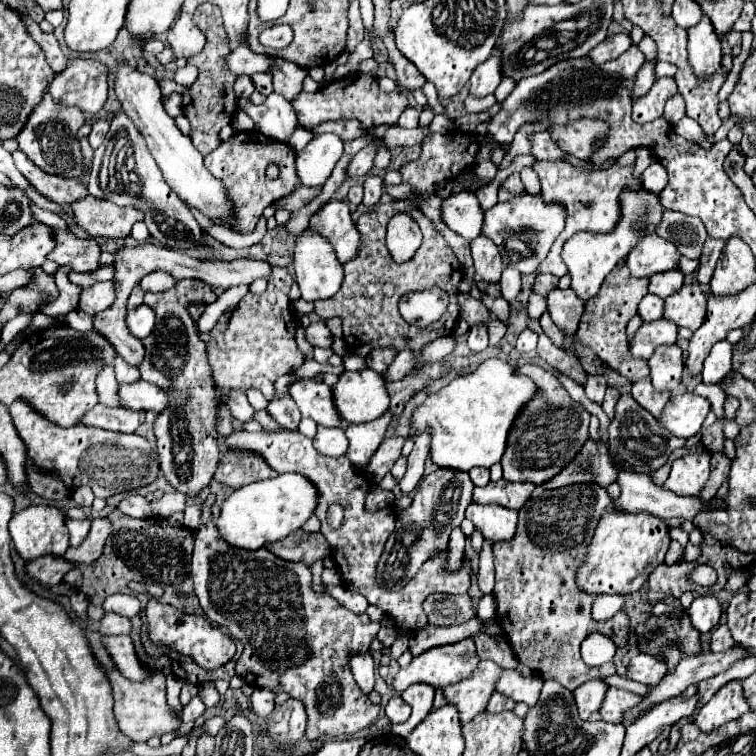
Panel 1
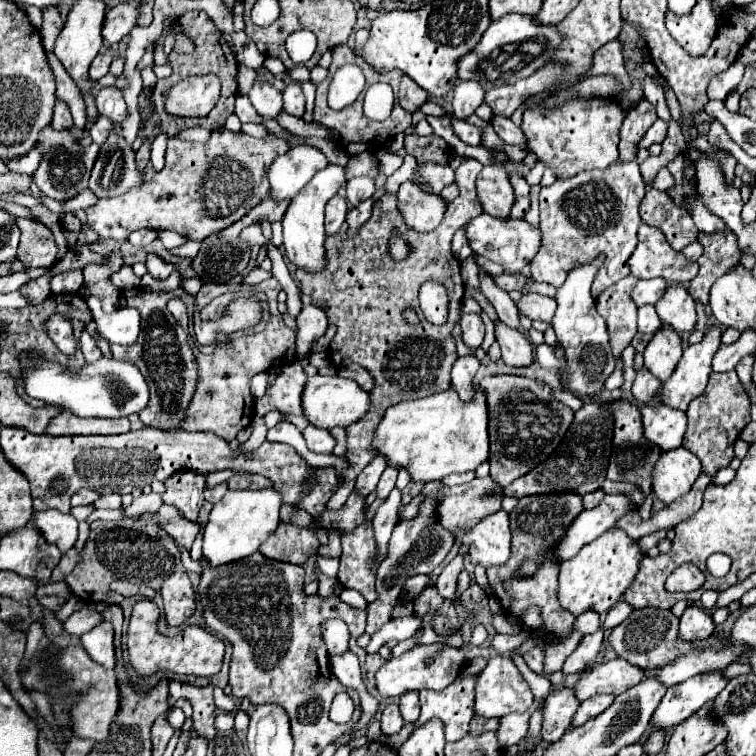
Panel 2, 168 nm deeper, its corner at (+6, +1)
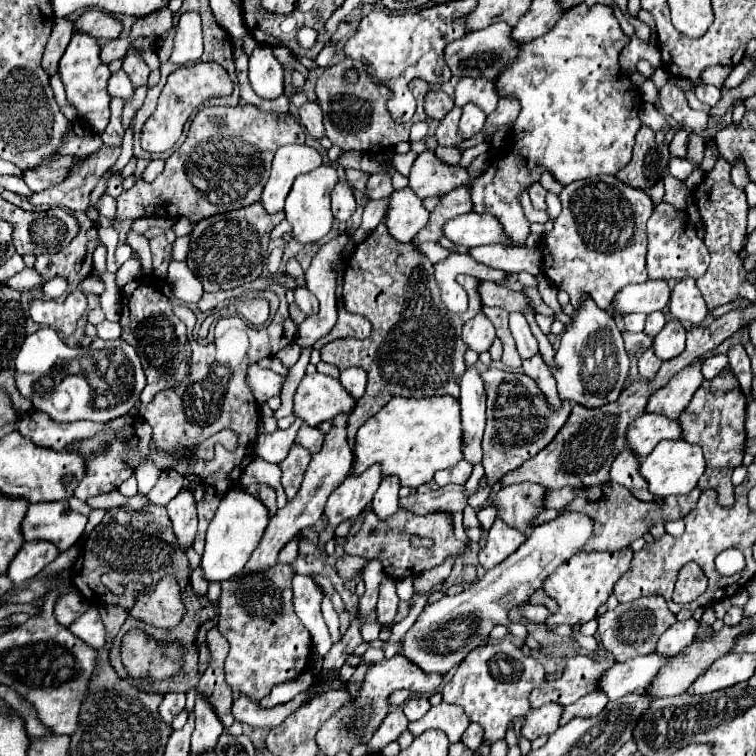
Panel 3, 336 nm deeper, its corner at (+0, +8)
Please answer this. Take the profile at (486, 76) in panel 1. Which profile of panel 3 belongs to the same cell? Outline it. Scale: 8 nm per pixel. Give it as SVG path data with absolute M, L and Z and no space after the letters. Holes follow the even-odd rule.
M465 105L461 121L459 121L459 135L463 139L475 137L483 129L485 119L487 119L487 115L481 113L481 109L477 109L475 105Z

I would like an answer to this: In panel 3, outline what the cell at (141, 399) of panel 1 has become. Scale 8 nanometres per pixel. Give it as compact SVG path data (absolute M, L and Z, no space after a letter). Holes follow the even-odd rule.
M45 327L29 335L21 345L15 357L15 387L33 403L35 411L49 415L55 423L73 423L79 419L109 423L127 415L139 401L139 393L145 387L145 373L135 349L123 339L93 339L89 347L77 349L65 345L53 329ZM71 359L79 365L79 371L71 373Z

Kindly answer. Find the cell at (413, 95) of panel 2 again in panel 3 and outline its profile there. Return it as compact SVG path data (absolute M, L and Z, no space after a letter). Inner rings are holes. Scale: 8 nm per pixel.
M433 91L429 93L429 97L425 97L425 111L431 119L437 121L441 121L453 109L453 105L455 105L453 99L443 91Z

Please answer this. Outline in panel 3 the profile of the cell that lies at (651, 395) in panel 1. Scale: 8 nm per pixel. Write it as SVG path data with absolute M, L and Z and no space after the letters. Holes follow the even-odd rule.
M649 347L641 357L639 357L639 375L645 377L645 379L653 379L661 367L661 359L655 357L653 353L653 347Z

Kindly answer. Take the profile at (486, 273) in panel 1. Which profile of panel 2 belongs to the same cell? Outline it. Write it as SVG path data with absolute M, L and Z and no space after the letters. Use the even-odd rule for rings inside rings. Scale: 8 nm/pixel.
M479 268L479 282L481 282L481 292L495 306L499 320L503 320L505 324L511 324L511 328L519 328L519 310L517 310L515 302L509 298L509 294L505 290L501 290L495 284L495 278L489 272L485 272L483 268Z

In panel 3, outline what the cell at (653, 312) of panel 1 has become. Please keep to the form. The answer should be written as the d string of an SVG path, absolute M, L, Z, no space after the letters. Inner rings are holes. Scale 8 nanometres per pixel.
M661 311L651 313L651 315L647 317L647 323L645 323L645 333L647 333L649 337L655 337L655 335L663 329L663 325L665 325L665 315L663 315Z

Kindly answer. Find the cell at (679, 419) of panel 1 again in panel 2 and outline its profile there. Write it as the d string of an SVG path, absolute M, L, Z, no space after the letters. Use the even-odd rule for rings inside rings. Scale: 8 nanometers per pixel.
M667 404L641 406L645 436L663 450L679 448L687 430L687 414Z

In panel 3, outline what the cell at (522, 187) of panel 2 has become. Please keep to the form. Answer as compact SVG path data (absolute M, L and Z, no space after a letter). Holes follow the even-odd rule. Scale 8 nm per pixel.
M541 183L531 185L531 189L529 189L529 197L531 197L531 203L533 203L535 209L547 209L547 203L545 203L547 191L541 187Z

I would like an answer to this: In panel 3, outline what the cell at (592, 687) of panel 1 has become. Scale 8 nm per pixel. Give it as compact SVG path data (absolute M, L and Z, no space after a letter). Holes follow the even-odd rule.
M543 705L539 709L531 709L525 715L525 723L521 727L521 737L533 741L541 735L551 735L557 731L557 721L561 717L561 705Z

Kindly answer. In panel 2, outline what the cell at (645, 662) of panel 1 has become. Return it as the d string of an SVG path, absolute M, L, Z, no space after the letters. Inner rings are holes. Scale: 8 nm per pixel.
M615 658L593 666L591 672L583 672L581 680L575 684L575 694L583 702L595 694L619 696L627 688L639 684L645 678L641 668L635 668L623 658Z

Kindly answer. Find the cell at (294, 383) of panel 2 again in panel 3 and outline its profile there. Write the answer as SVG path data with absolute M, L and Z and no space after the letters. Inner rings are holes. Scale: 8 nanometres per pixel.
M257 363L249 365L247 369L247 385L257 403L265 403L269 397L277 397L281 393L283 383L285 383L285 377L273 373L271 369L259 367Z

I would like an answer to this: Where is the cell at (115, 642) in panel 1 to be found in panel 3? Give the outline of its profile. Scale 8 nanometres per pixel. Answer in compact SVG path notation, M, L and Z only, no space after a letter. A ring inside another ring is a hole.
M89 607L77 621L73 621L69 631L93 649L101 649L101 645L105 645L105 627L95 607Z

